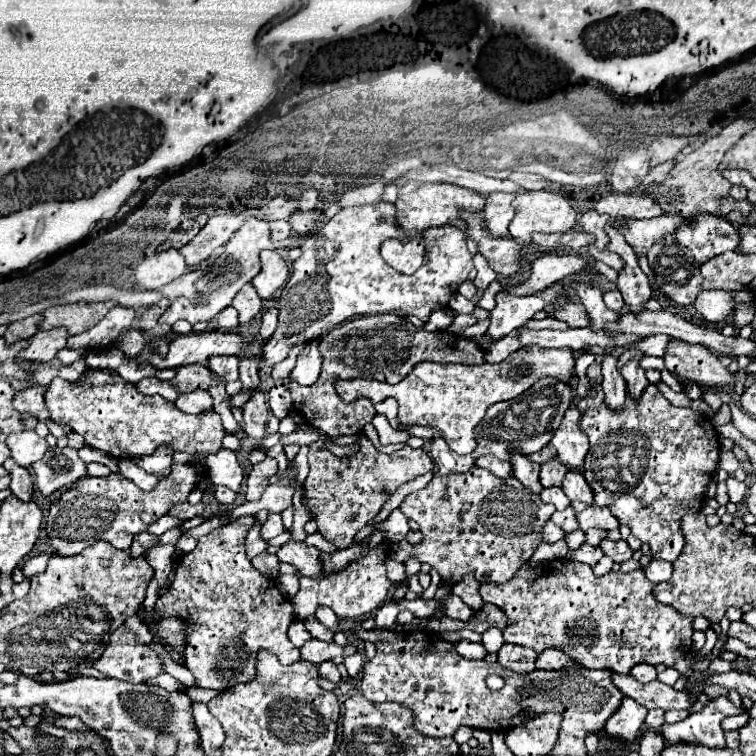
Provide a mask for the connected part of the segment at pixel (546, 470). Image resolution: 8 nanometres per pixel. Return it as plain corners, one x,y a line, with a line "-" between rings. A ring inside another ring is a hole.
550,459
542,463
542,471
540,471
542,487
560,487
566,471
568,469
562,463
558,463
558,459

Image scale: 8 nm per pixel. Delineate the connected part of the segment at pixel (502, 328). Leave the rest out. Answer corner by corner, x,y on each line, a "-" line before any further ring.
560,283
544,289
542,293
528,295
528,297
518,297
518,295
500,291
496,295
496,307
490,313
490,327
488,327
486,335
492,341
506,337
510,331
514,331
520,325
524,325
526,321
530,321
536,311
540,311
546,305
550,305
552,301
556,301
558,295
562,295

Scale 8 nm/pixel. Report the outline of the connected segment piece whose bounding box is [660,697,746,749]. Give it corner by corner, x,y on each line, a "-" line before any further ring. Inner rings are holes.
716,697
710,699
700,713
692,713
684,721
678,721
674,725
666,723
660,733
668,743
686,741
723,749
726,747
726,741
721,727
722,719
730,715
740,715
744,711
744,705
736,707
728,697

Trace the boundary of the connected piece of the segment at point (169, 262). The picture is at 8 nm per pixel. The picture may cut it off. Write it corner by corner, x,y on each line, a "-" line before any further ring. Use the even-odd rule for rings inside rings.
168,249
144,259
136,267
134,275
142,289
160,289
162,285
168,285
170,281
184,275
186,269
188,265
184,263
182,253
178,249

